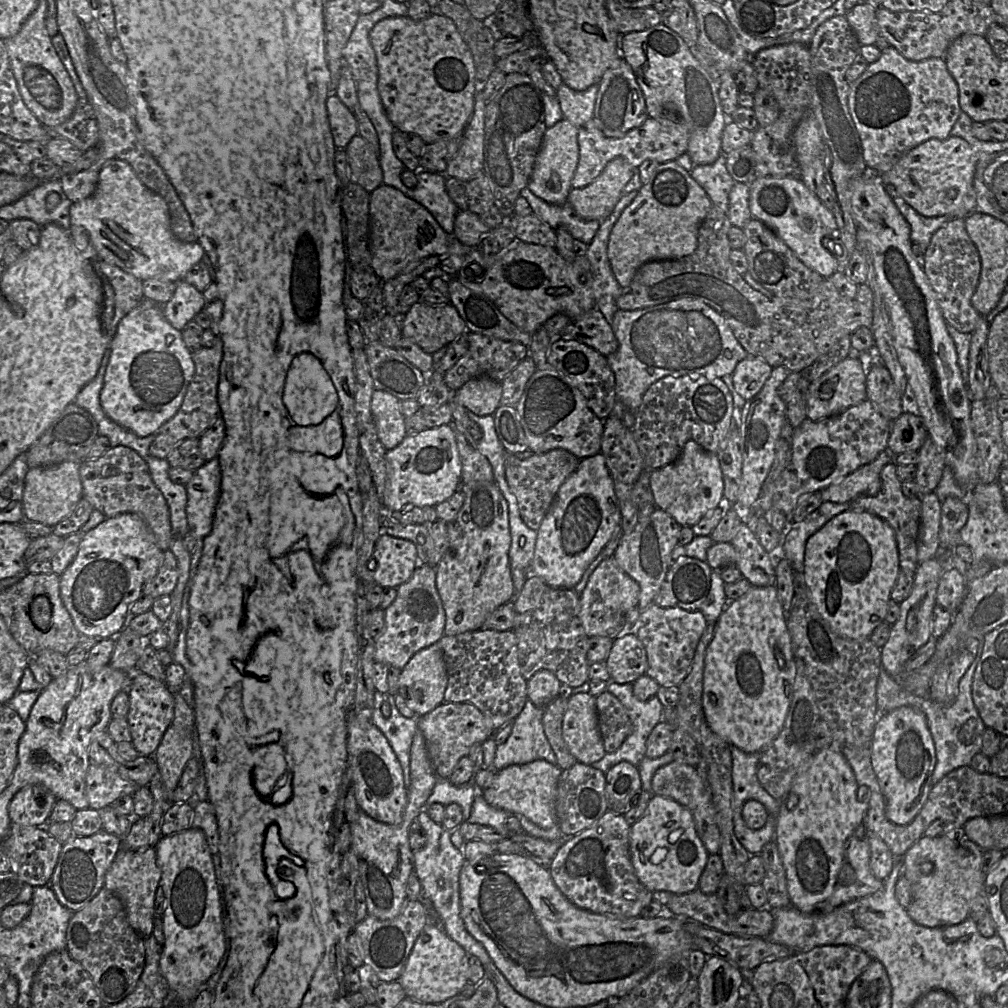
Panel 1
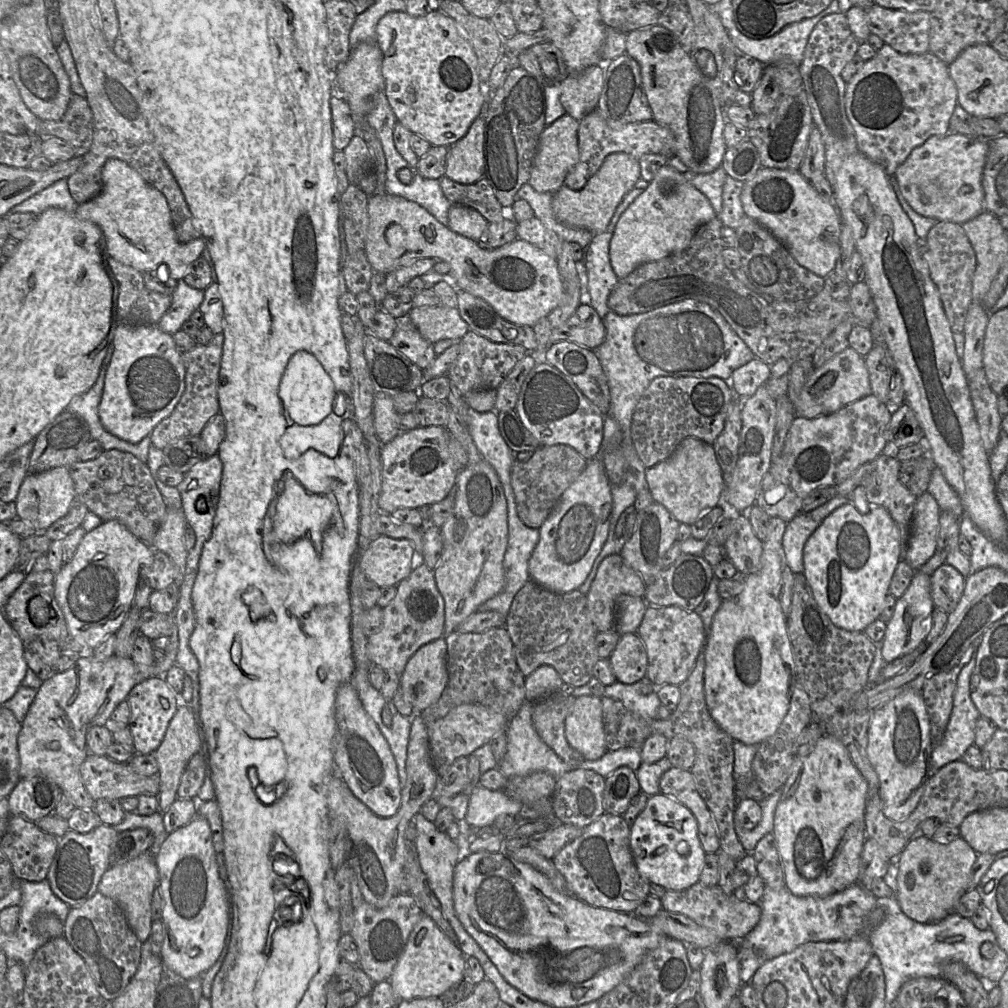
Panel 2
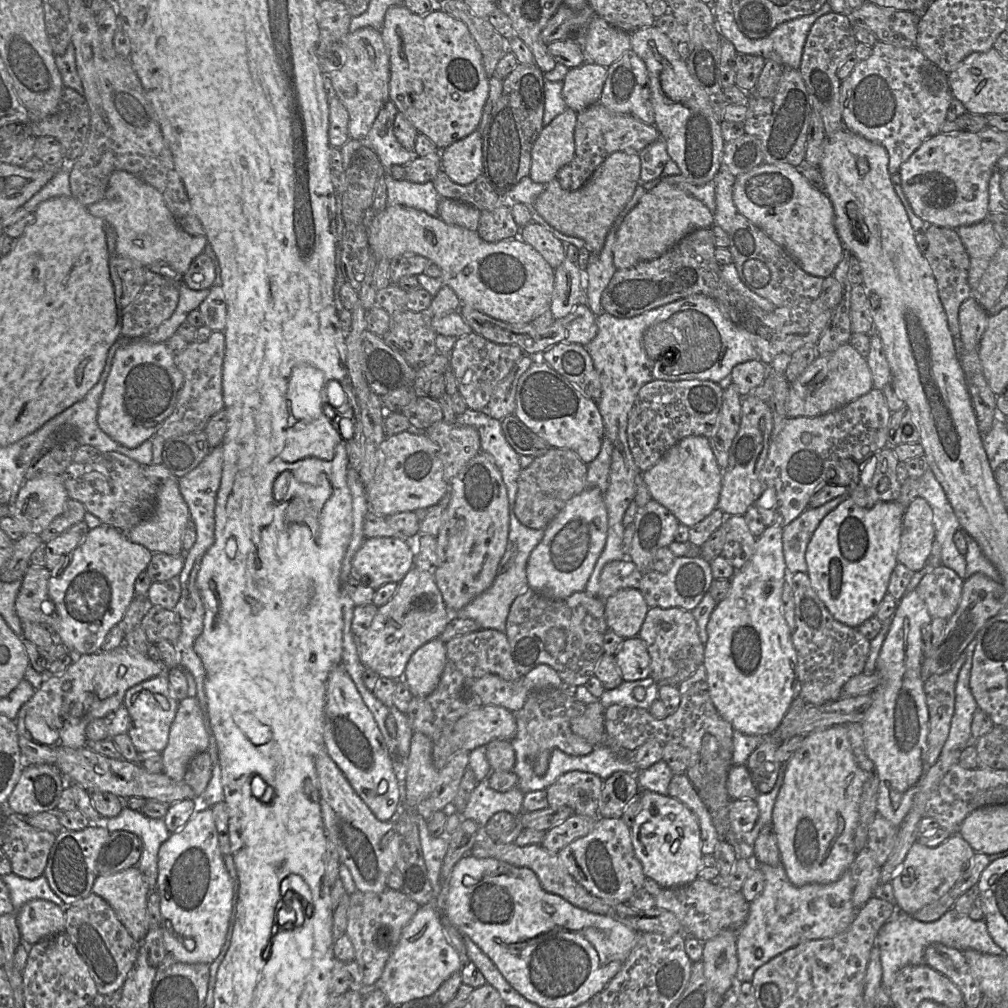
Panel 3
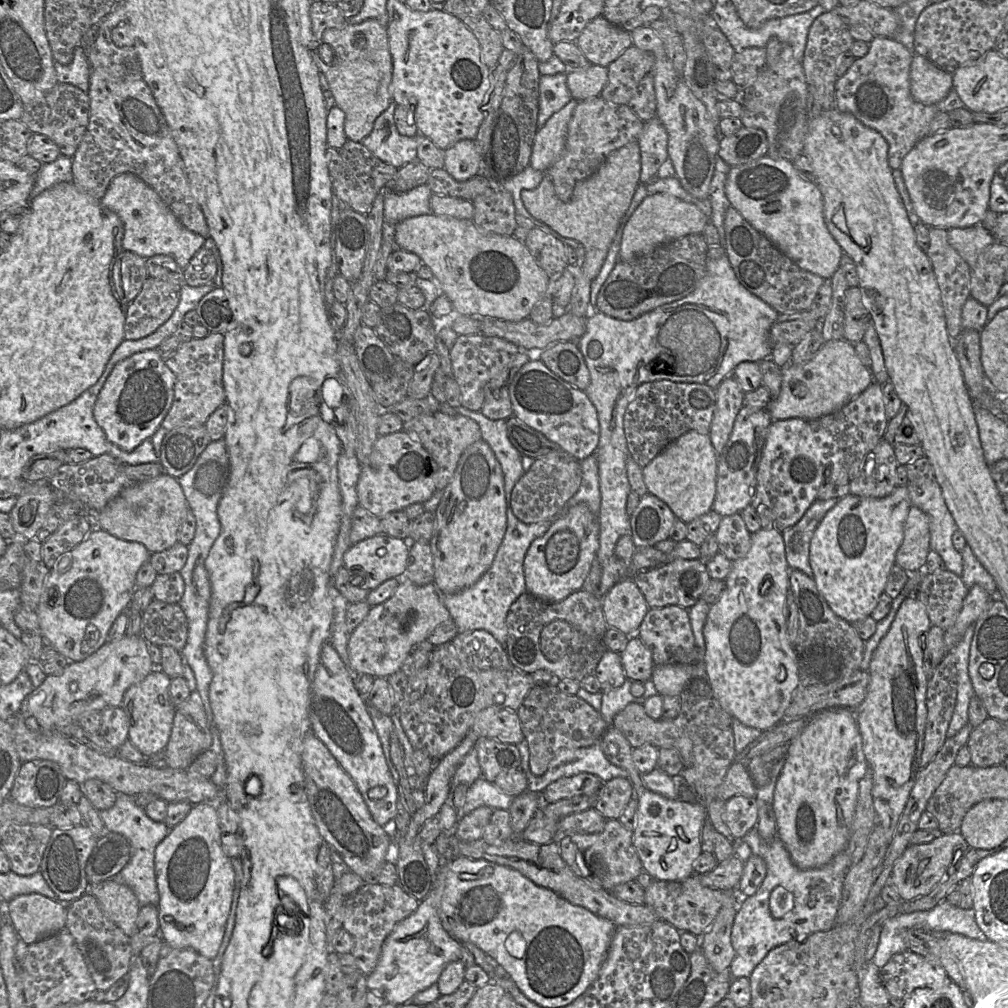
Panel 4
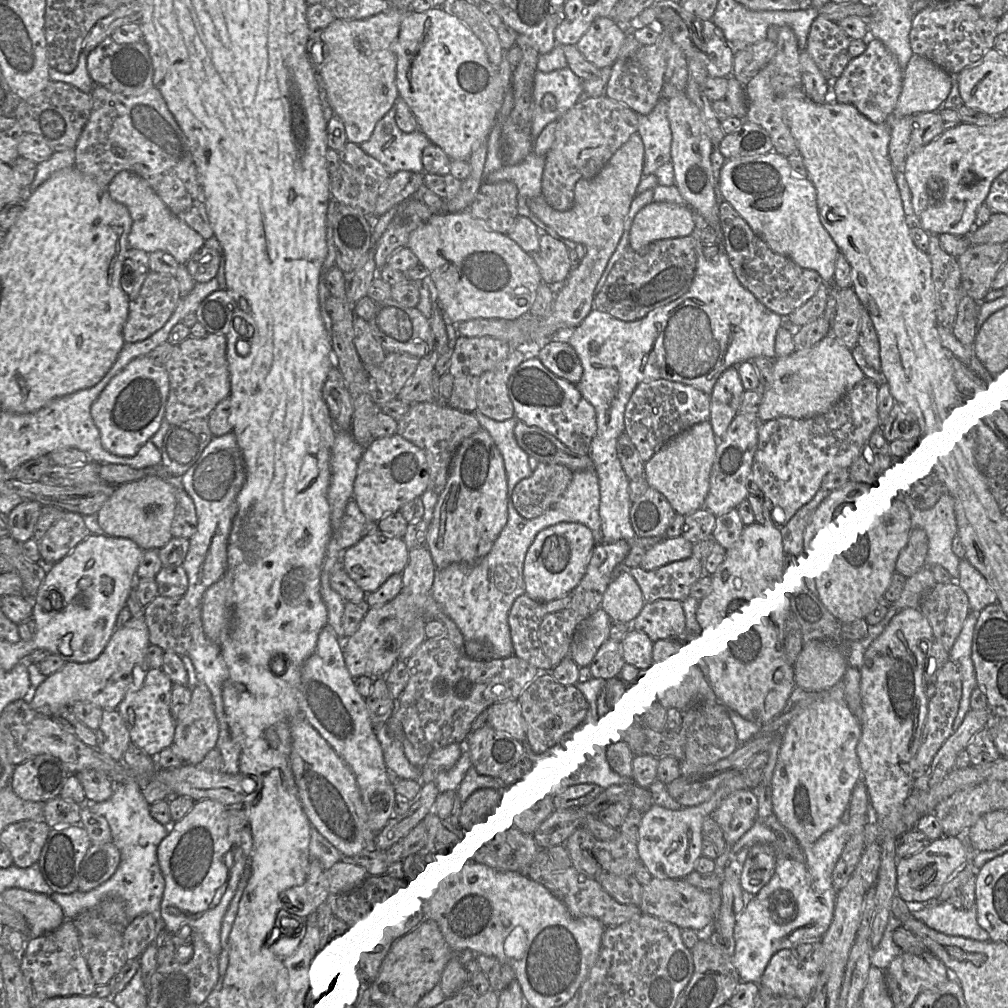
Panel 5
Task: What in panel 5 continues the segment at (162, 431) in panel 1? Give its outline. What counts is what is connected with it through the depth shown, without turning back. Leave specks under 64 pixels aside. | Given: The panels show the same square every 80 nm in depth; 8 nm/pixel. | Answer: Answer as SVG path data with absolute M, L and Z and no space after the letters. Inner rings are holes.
M207 334L204 338L189 336L173 346L164 363L169 375L170 389L164 420L176 424L208 418L215 406L230 394L230 378L226 357L227 341L223 334Z

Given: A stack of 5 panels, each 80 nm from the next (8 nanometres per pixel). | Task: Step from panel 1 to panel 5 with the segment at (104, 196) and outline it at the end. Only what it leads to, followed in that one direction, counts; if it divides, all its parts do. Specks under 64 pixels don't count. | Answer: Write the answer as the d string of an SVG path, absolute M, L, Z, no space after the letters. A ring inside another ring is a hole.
M126 170L119 172L109 183L107 192L113 200L126 206L130 213L132 226L128 234L129 248L148 254L156 251L166 252L180 265L185 265L204 246L203 237L177 218L149 183L137 174Z

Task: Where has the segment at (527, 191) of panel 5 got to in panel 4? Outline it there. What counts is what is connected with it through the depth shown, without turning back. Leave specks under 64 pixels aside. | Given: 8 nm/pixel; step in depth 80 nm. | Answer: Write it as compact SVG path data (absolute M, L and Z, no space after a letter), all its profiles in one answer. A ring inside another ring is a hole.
M529 165L521 173L519 173L509 181L505 183L498 183L498 184L500 184L503 189L511 193L511 195L513 196L516 214L529 219L534 225L541 228L544 232L551 234L556 239L563 242L565 245L568 245L574 249L577 249L581 245L578 241L561 236L559 233L557 233L555 230L550 228L545 223L532 217L523 204L523 201L521 198L522 191L535 190L536 188L538 188L545 174L546 173L544 172L533 169Z

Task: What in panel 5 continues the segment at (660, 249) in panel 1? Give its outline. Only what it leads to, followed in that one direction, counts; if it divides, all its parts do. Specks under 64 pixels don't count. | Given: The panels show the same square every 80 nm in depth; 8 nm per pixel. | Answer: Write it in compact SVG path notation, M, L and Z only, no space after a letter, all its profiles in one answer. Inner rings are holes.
M651 202L634 217L629 236L630 248L638 251L656 240L691 235L695 229L693 213L689 206Z

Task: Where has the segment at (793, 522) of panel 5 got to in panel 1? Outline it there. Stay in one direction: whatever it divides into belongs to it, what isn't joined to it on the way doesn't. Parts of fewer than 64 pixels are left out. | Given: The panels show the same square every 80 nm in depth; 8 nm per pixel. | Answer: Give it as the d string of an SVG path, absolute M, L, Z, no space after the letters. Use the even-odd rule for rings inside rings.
M823 502L802 521L790 524L782 534L782 548L794 572L804 573L805 549L810 536L833 517L850 509L850 503Z

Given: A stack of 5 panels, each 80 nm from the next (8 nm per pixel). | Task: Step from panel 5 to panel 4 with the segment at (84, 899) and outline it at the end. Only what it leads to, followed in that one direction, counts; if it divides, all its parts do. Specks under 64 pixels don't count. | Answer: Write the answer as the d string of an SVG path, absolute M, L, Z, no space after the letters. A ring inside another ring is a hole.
M118 793L113 807L99 811L106 831L119 833L126 837L133 851L128 864L113 879L131 888L141 907L149 904L158 907L160 896L155 873L155 850L171 828L165 822L156 822L150 819L144 808L136 805L134 796Z

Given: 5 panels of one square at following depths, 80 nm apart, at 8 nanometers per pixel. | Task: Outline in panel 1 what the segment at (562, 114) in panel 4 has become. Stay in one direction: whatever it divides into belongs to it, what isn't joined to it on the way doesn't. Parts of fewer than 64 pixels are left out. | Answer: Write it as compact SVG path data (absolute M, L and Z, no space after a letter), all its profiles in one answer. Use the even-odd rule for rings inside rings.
M565 118L547 128L540 149L536 156L534 168L528 188L530 191L552 205L567 203L569 192L572 189L572 179L579 160L578 128Z

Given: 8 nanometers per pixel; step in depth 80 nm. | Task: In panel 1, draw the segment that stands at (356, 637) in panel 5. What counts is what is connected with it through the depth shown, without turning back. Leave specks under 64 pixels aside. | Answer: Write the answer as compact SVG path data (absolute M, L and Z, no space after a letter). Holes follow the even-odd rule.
M419 564L412 577L396 589L396 598L392 604L384 610L384 632L381 636L375 639L374 660L375 662L381 662L402 670L414 654L438 642L444 635L445 612L436 588L436 572L435 567L433 566Z

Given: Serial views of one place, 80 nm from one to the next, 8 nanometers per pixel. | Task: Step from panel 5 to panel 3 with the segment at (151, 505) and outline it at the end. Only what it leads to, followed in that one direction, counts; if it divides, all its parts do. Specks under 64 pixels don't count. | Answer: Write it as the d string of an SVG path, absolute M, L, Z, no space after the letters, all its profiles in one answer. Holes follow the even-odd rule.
M169 479L163 485L158 486L149 515L125 532L125 535L131 542L144 546L152 553L184 555L186 552L183 551L182 541L189 519L189 509L181 495L178 479Z

